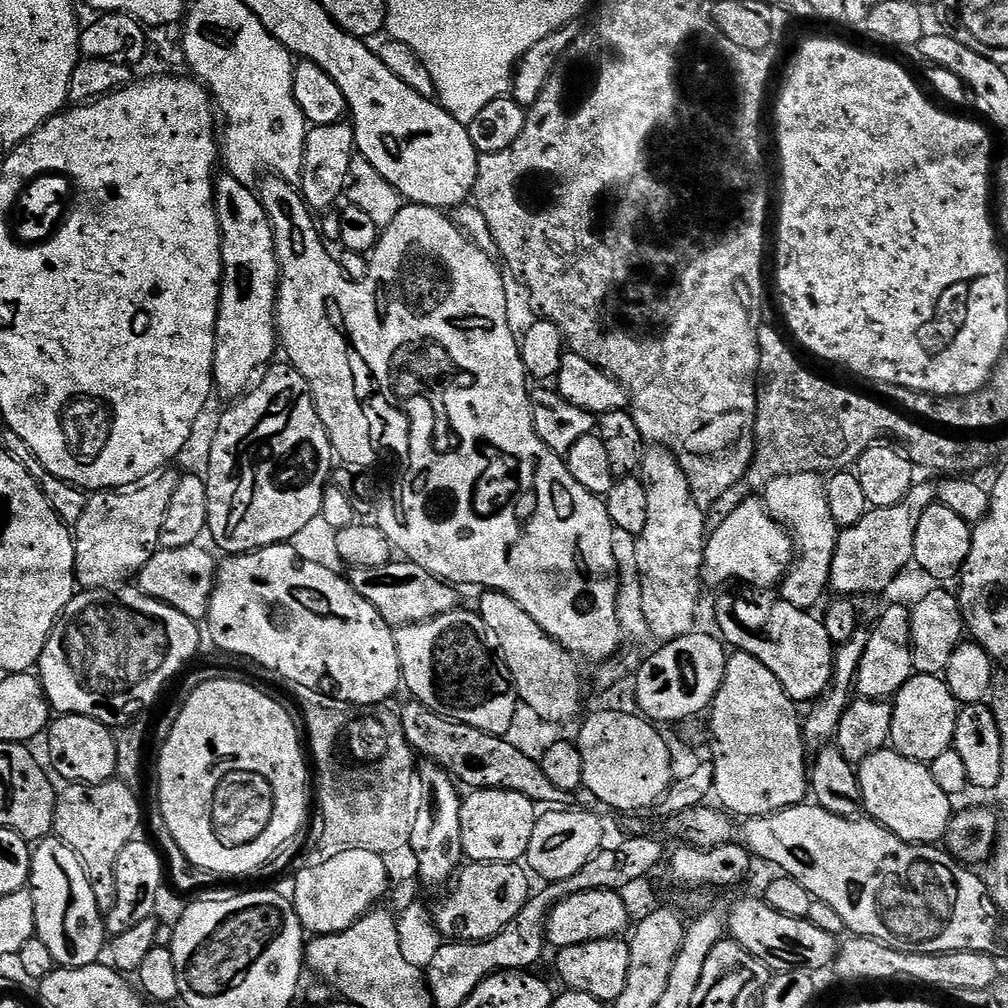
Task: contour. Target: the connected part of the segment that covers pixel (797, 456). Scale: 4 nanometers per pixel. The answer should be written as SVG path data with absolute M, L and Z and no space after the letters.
M766 326L760 328L758 334L758 350L760 351L760 375L758 377L758 387L756 389L756 427L754 429L754 455L752 457L752 464L746 470L746 474L734 486L730 486L730 490L726 490L726 494L722 494L722 498L718 498L718 502L714 502L710 509L710 516L713 521L719 522L727 518L730 514L734 514L736 507L743 502L743 500L751 500L757 494L763 493L764 488L770 482L774 482L774 478L778 478L782 474L800 474L802 472L819 472L821 474L831 474L837 470L848 470L855 465L859 460L861 454L867 448L879 445L881 442L891 442L896 446L903 446L906 449L906 455L917 469L925 468L928 472L944 472L940 474L947 474L952 478L968 478L973 474L972 472L980 472L987 464L992 464L1000 456L1000 444L996 440L983 440L985 437L980 434L949 434L944 430L937 430L932 426L925 426L920 422L913 422L907 415L901 414L895 407L889 406L887 408L884 404L879 404L876 400L871 400L868 396L863 396L860 392L851 392L848 388L839 388L836 384L831 384L828 380L823 380L820 376L815 376L808 368L803 368L800 365L800 360L794 353L788 349L788 344L775 332L772 328Z

